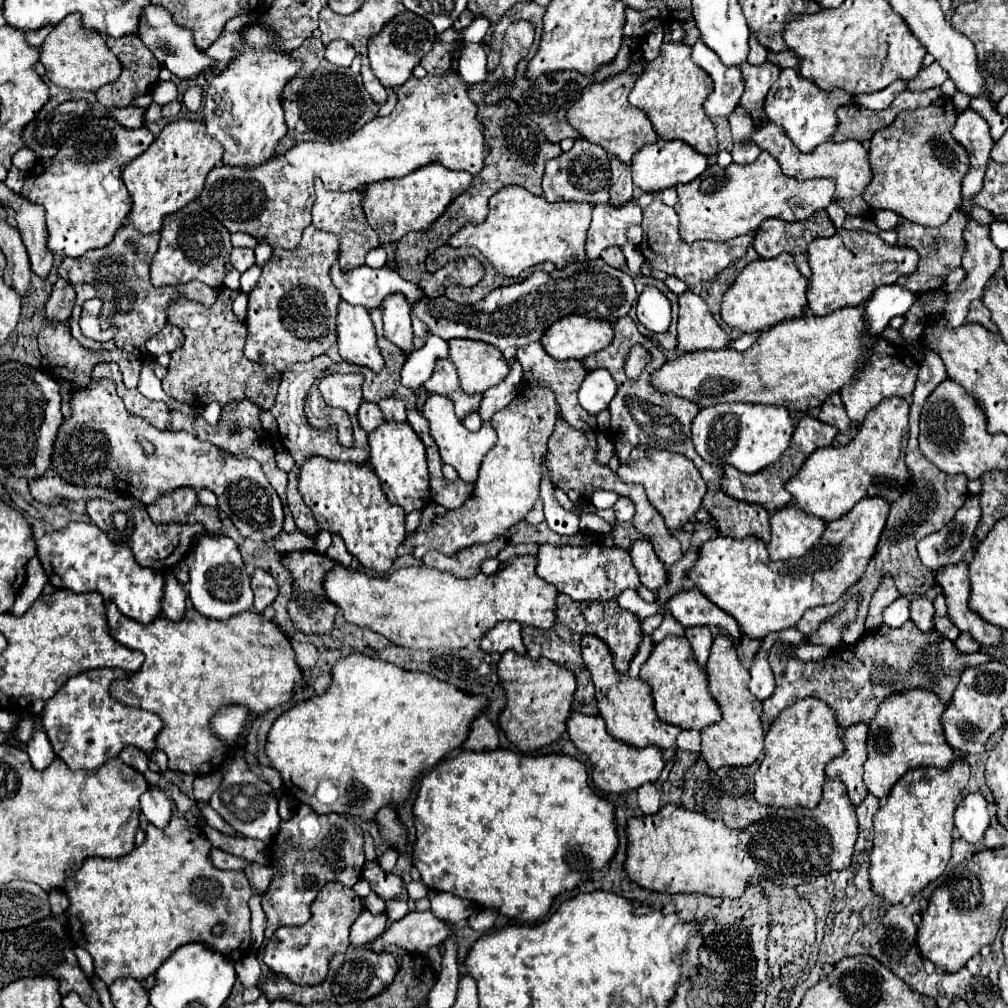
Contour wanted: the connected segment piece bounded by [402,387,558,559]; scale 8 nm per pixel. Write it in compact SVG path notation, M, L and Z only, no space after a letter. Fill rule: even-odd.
M546 387L524 389L504 411L498 411L490 421L498 433L498 443L482 459L472 495L462 507L452 511L428 503L422 511L422 525L406 535L402 543L404 551L416 559L422 559L432 549L452 557L466 547L490 543L504 535L514 523L522 521L540 495L540 455L546 451L556 413L556 399Z

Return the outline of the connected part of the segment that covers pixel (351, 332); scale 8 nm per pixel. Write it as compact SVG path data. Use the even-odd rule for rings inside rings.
M340 303L338 311L338 349L344 361L362 365L380 373L384 367L382 351L376 343L376 331L368 311L360 305Z

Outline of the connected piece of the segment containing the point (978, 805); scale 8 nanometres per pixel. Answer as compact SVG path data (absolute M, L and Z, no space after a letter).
M972 793L960 799L954 811L954 825L960 831L960 837L970 845L976 845L990 823L990 815L986 809L986 799L980 793Z

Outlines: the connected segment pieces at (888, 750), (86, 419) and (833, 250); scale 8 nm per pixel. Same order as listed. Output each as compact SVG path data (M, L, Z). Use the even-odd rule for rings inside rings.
M928 691L894 693L880 703L876 717L868 723L868 761L864 763L864 785L868 793L884 799L908 769L946 769L954 763L954 749L948 745L940 723L944 709L946 705Z
M112 379L92 381L88 387L76 389L70 411L58 433L62 437L62 449L56 441L50 461L50 469L66 483L114 489L120 495L142 499L146 505L154 503L160 493L178 487L210 489L216 493L220 509L244 537L272 541L282 531L284 515L280 497L272 491L256 459L230 455L186 431L160 431L138 417L128 417ZM146 445L152 445L152 451L146 451Z
M836 229L828 239L818 237L808 247L808 263L812 269L808 285L808 305L814 315L824 317L848 305L860 305L880 285L896 283L902 275L912 275L918 267L918 251L912 247L886 245L878 235L868 231Z

